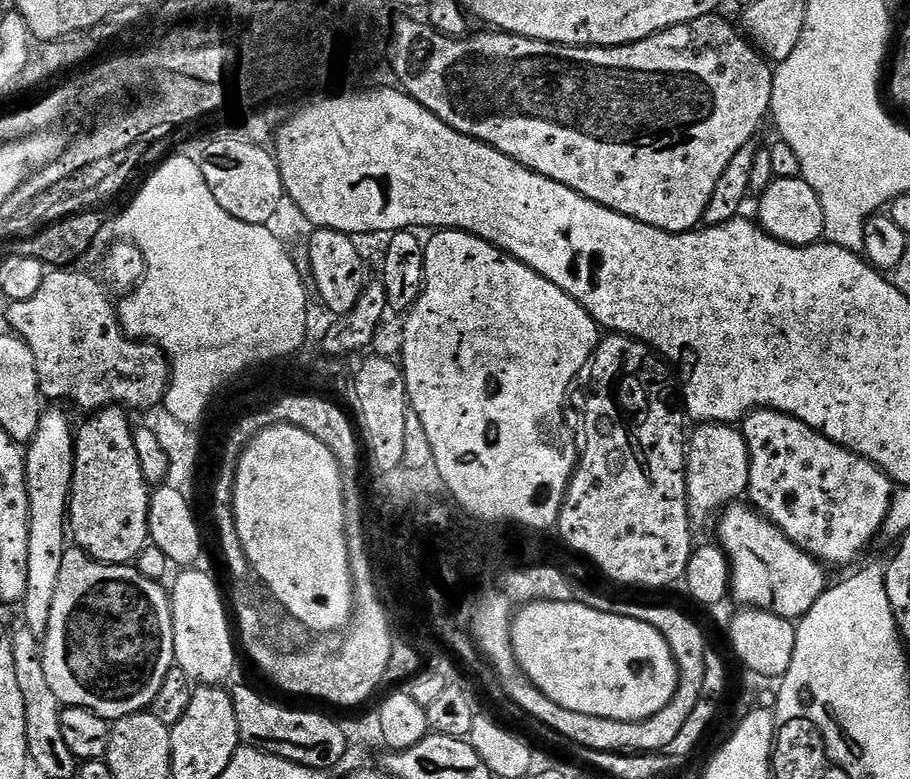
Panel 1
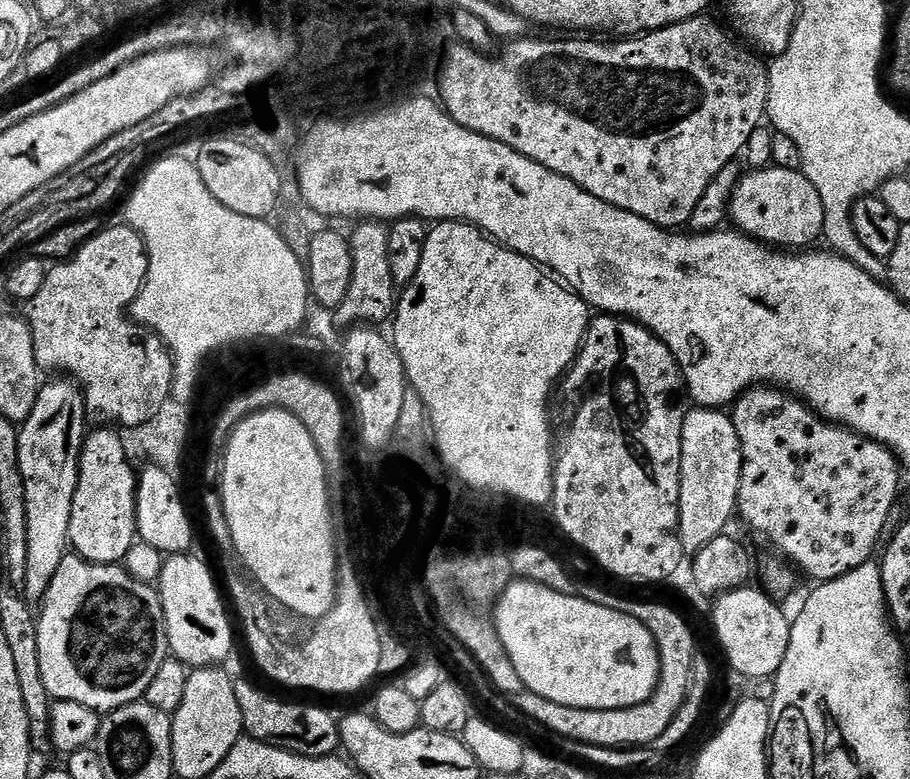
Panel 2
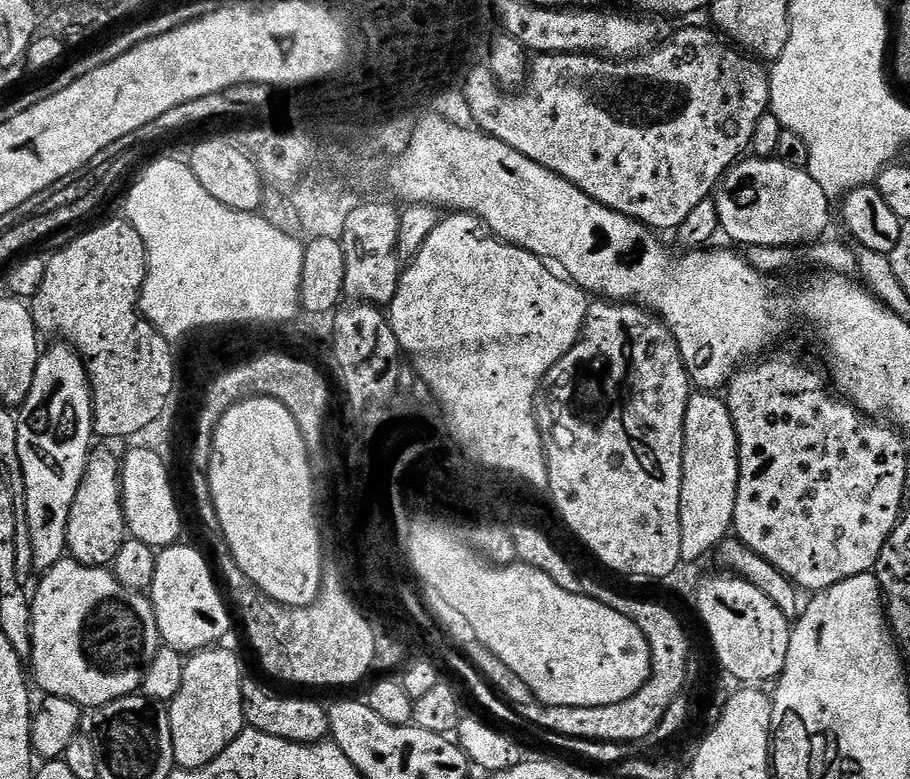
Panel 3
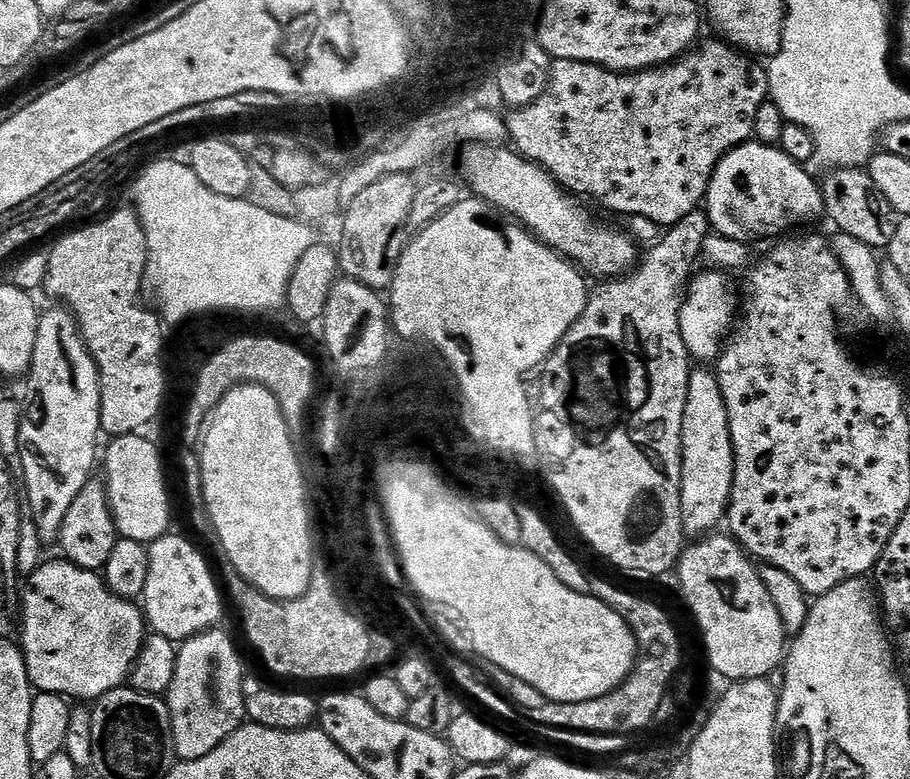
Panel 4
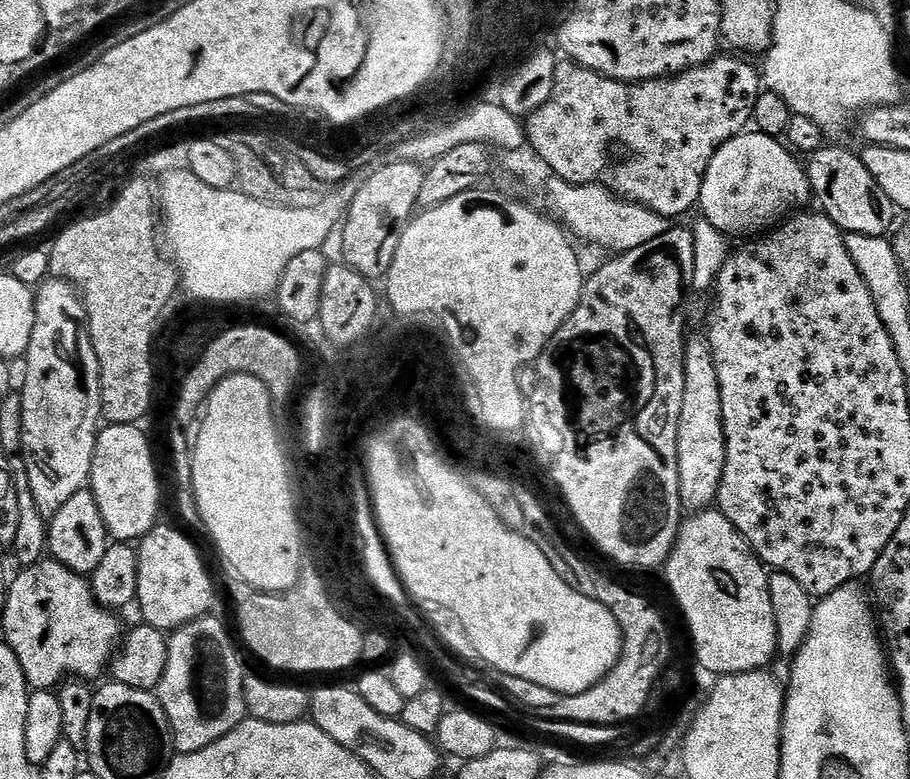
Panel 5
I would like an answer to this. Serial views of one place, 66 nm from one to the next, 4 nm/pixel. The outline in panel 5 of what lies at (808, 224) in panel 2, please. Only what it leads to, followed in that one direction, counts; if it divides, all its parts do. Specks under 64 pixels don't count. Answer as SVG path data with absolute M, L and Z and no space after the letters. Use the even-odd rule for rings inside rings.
M746 130L721 146L703 176L699 211L724 235L750 238L777 227L792 213L807 207L812 188L805 167L777 137Z

